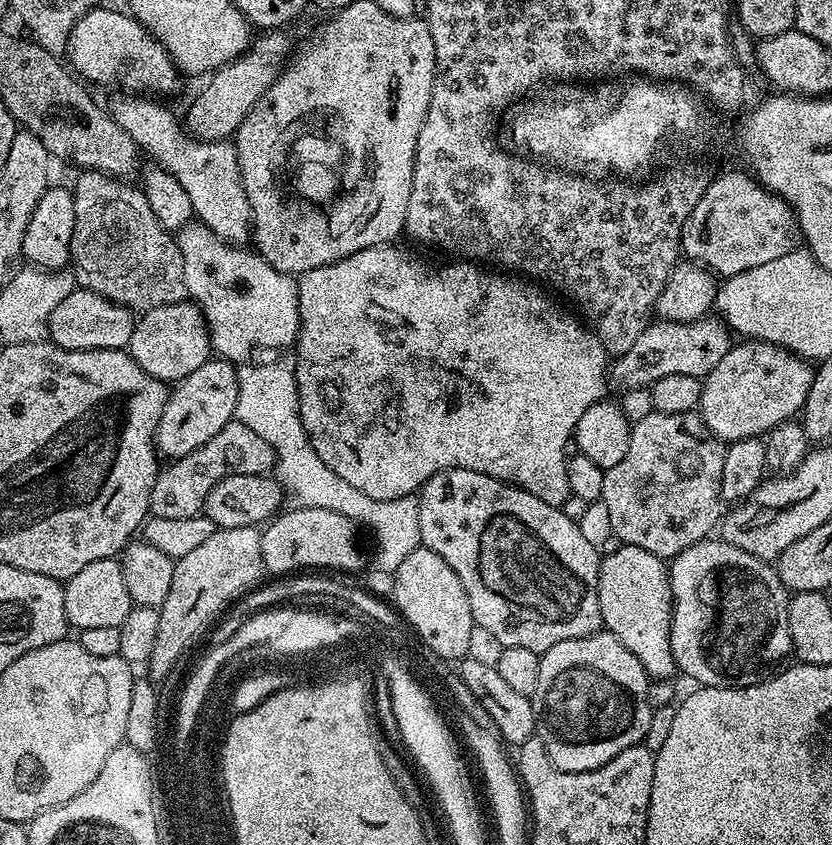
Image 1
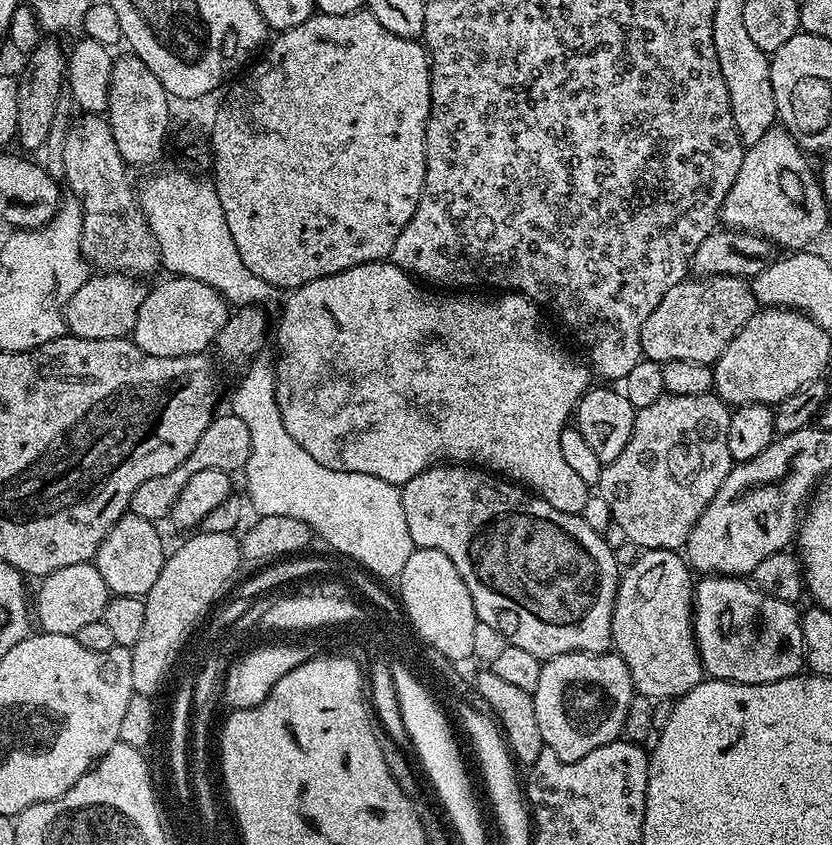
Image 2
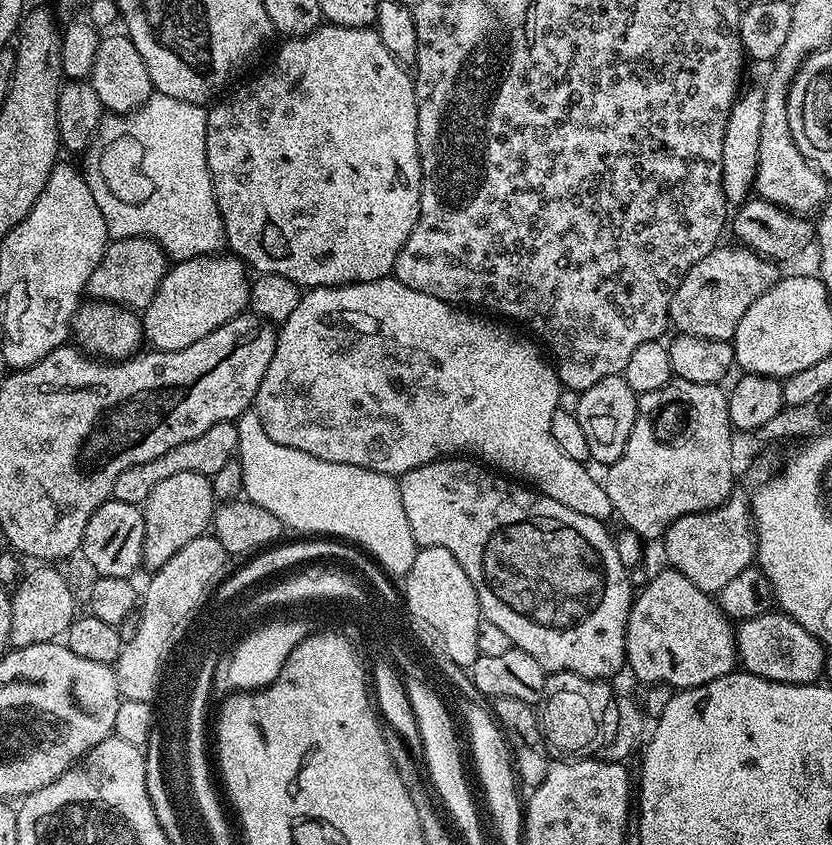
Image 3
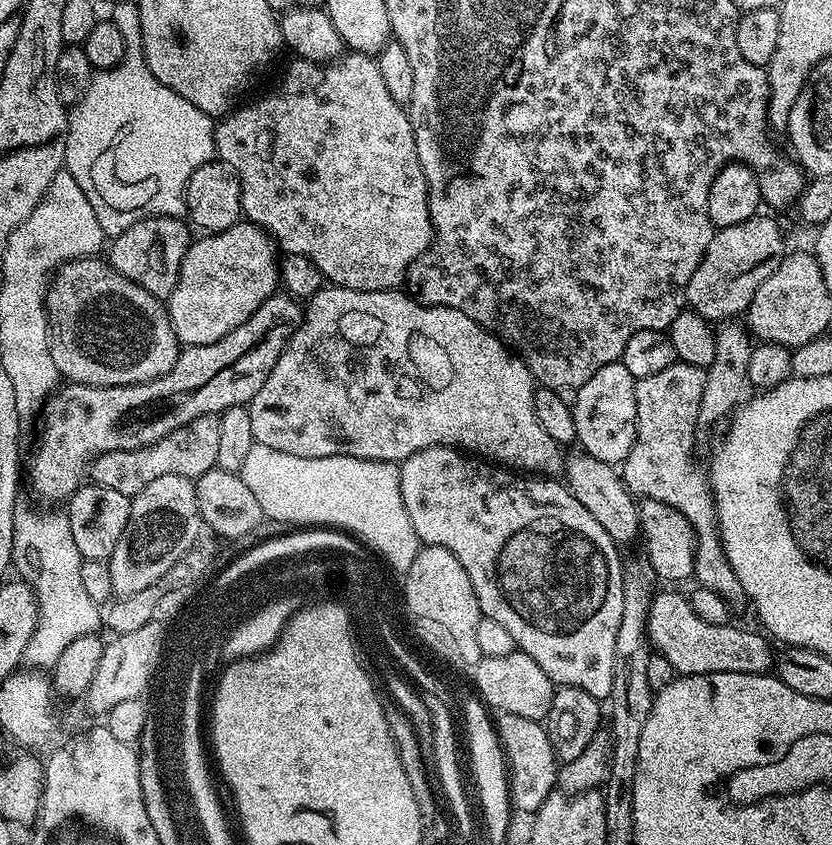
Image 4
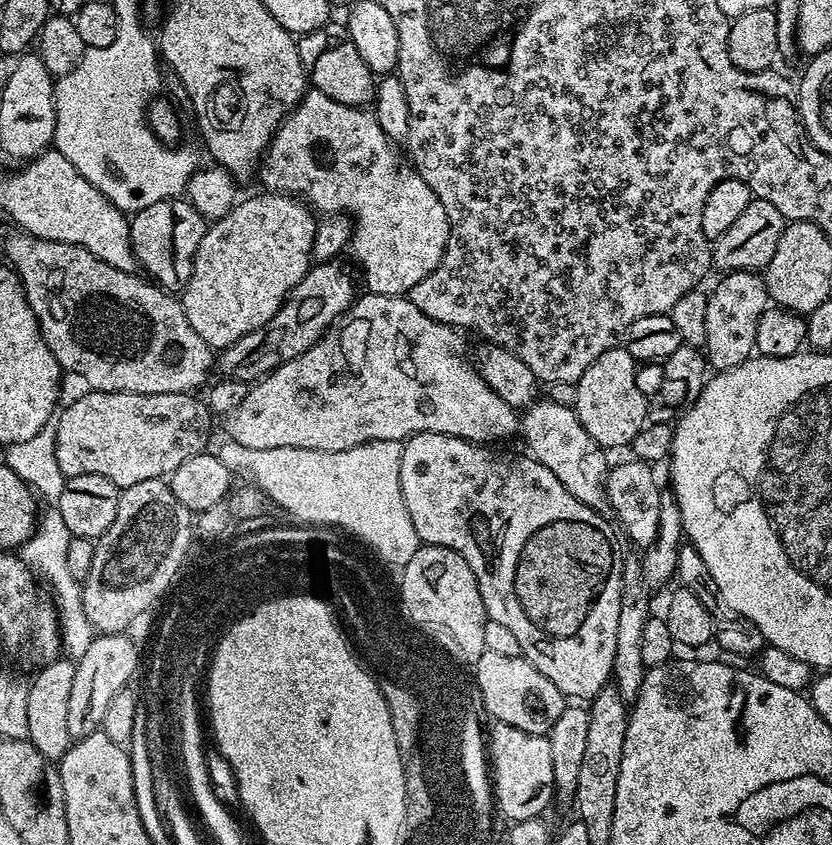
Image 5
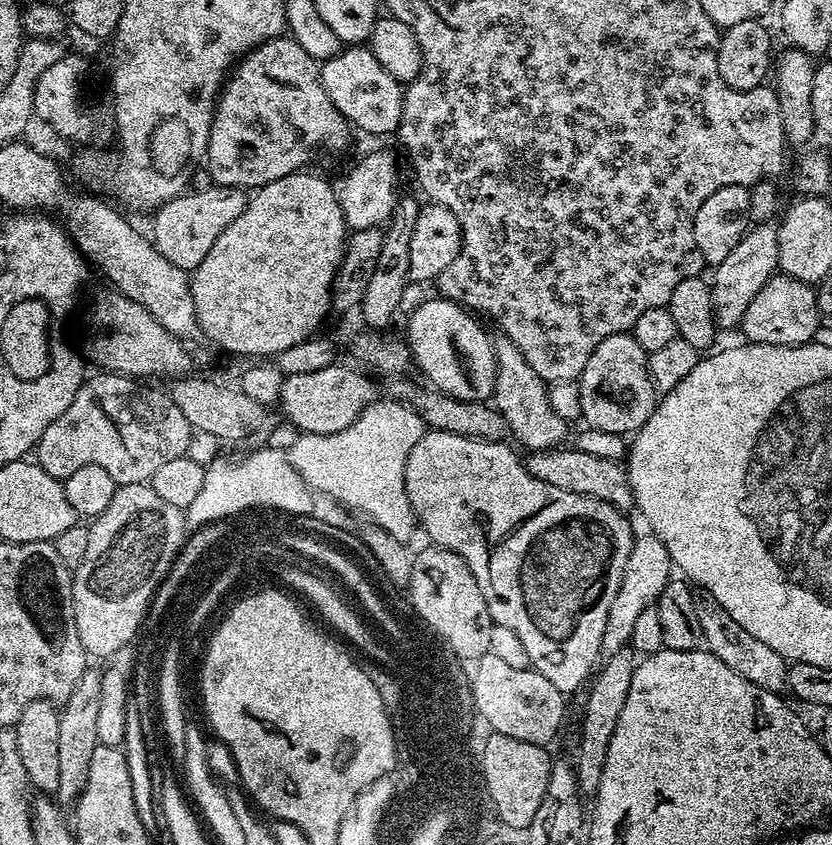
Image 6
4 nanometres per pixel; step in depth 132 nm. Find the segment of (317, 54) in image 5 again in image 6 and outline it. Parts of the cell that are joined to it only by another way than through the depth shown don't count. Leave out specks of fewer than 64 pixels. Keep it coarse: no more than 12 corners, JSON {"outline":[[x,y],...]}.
{"outline":[[368,46],[320,64],[353,129],[397,131],[404,88]]}

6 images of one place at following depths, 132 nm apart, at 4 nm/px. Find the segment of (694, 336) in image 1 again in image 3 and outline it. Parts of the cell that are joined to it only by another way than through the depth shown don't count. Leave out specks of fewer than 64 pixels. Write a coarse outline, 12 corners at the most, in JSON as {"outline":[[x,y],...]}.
{"outline":[[721,243],[682,278],[668,323],[731,341],[777,265]]}

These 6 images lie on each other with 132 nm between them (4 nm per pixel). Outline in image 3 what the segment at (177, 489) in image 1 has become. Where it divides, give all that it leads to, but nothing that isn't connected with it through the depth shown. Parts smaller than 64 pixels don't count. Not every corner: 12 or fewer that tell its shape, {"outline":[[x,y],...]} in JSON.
{"outline":[[218,422],[118,474],[113,497],[140,506],[170,474],[214,478],[236,456],[238,430]]}

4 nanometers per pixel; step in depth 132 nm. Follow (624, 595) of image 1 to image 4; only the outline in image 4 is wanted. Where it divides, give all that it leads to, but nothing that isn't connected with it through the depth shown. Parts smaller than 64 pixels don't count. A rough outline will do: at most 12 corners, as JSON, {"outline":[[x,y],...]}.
{"outline":[[685,593],[652,597],[648,642],[682,676],[762,676],[759,631],[704,622]]}

